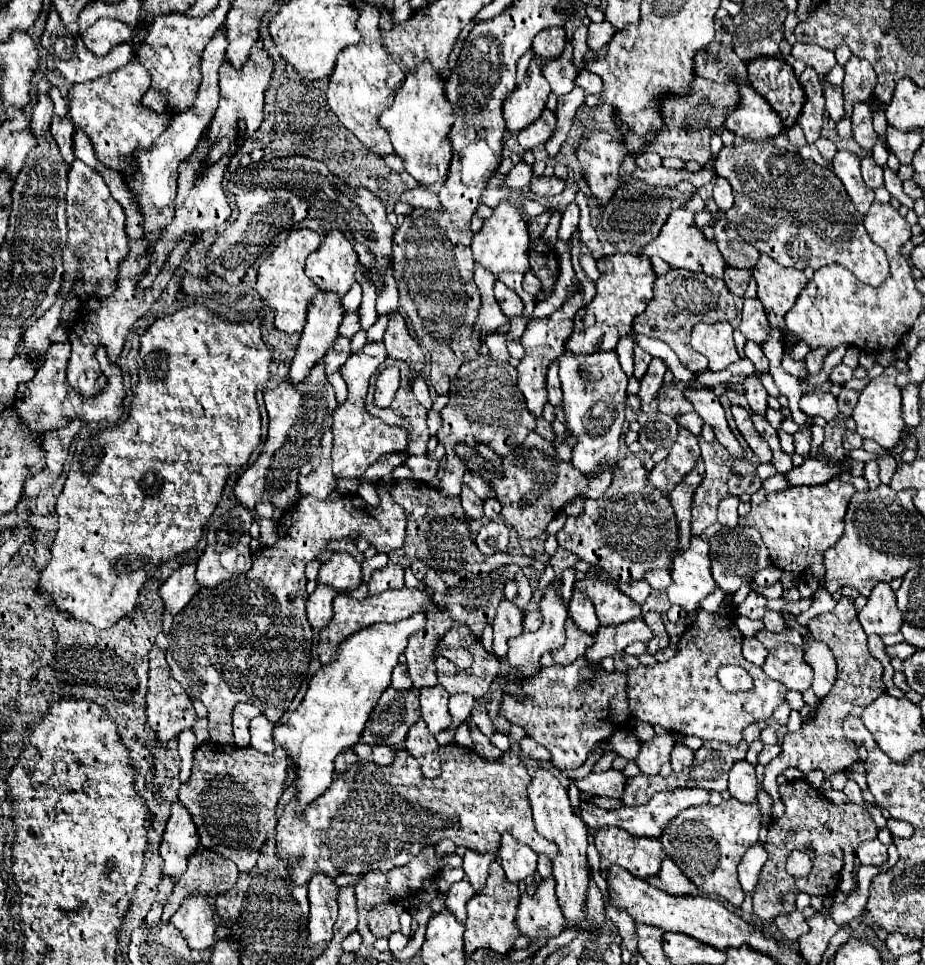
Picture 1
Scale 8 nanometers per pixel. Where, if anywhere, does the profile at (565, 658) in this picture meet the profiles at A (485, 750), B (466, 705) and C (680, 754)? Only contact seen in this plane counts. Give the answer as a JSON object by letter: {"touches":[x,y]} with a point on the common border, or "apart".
{"A":"apart","B":"apart","C":"apart"}

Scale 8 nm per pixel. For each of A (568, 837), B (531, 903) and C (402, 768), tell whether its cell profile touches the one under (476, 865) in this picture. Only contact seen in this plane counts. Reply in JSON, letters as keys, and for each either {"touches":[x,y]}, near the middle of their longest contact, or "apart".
{"A":"apart","B":"apart","C":{"touches":[481,852]}}

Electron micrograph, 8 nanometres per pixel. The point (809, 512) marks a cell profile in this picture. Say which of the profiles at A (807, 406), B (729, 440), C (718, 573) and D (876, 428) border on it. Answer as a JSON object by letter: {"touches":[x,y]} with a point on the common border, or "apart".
{"A":"apart","B":"apart","C":{"touches":[761,538]},"D":"apart"}

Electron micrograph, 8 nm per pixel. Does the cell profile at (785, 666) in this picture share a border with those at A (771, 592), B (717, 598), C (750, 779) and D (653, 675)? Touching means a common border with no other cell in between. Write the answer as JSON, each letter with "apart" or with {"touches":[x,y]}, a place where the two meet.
{"A":"apart","B":"apart","C":"apart","D":{"touches":[773,679]}}

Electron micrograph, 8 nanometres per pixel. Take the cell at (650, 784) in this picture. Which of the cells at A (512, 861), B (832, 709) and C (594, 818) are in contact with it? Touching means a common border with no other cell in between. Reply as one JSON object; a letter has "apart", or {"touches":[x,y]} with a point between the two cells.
{"A":"apart","B":"apart","C":{"touches":[641,804]}}

